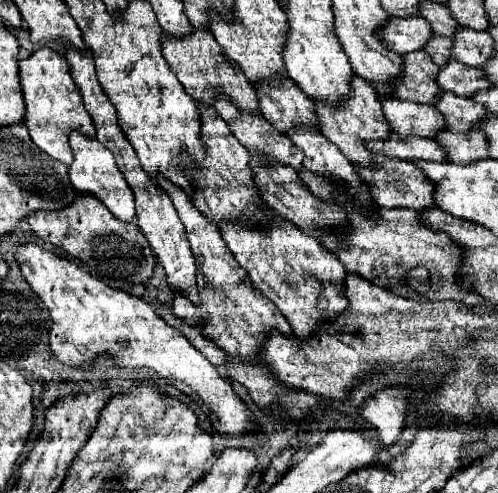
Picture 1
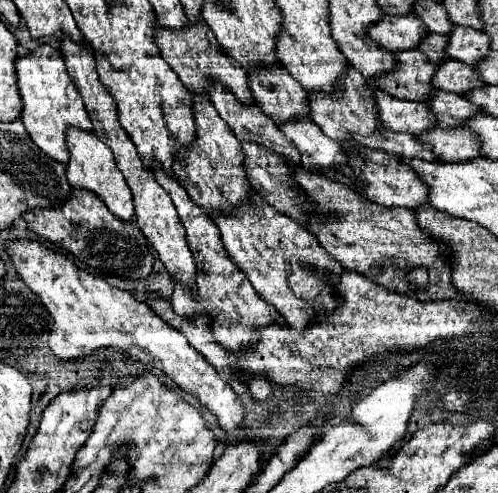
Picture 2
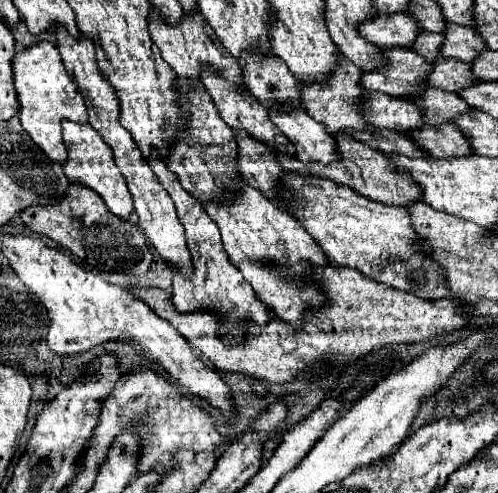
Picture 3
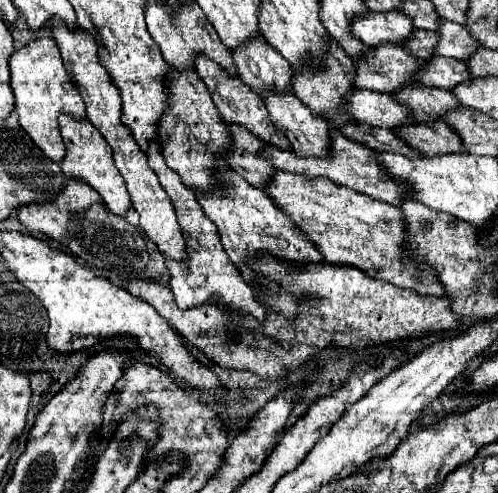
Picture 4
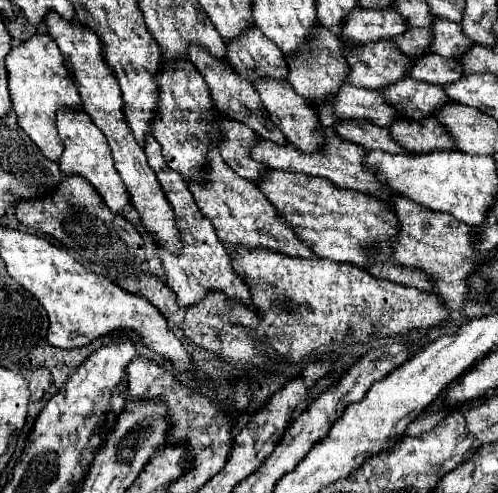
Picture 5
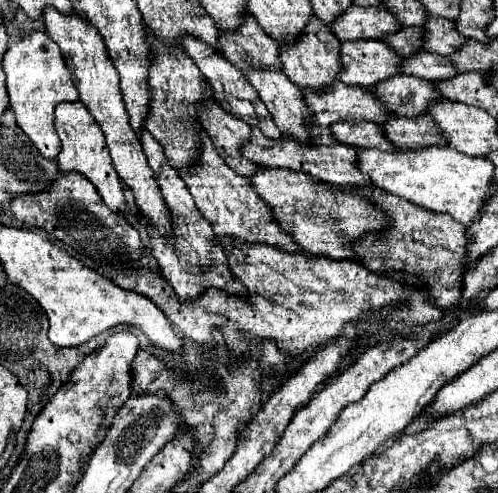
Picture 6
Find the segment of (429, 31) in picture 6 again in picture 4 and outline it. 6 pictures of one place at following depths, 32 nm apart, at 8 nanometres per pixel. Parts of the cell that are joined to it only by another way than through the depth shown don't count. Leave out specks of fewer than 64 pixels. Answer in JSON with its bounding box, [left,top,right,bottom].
[434,20,480,60]

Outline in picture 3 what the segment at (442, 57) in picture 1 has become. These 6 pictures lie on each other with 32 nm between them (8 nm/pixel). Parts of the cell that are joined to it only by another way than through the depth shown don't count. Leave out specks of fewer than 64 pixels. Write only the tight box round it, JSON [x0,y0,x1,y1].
[410,30,442,62]

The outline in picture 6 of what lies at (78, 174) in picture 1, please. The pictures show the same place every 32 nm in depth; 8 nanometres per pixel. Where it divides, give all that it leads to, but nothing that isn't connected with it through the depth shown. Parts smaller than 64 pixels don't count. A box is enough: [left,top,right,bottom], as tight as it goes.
[54,102,124,212]

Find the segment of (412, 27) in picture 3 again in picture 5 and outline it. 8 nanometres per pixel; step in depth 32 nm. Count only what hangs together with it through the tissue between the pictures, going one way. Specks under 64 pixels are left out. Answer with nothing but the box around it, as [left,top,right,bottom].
[340,8,408,42]

